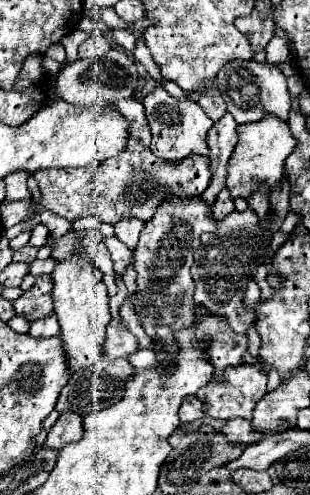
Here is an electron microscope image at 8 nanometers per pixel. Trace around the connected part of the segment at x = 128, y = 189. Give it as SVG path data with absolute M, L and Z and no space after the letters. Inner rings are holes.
M121 99L111 103L129 121L129 141L123 153L117 157L91 163L79 169L41 169L35 177L41 189L41 209L51 211L67 221L77 221L81 217L97 217L103 223L119 223L123 219L137 217L149 221L157 205L169 197L197 197L201 195L209 181L211 169L207 157L189 157L185 161L163 161L157 159L151 149L151 133L145 121L143 105L137 99Z

